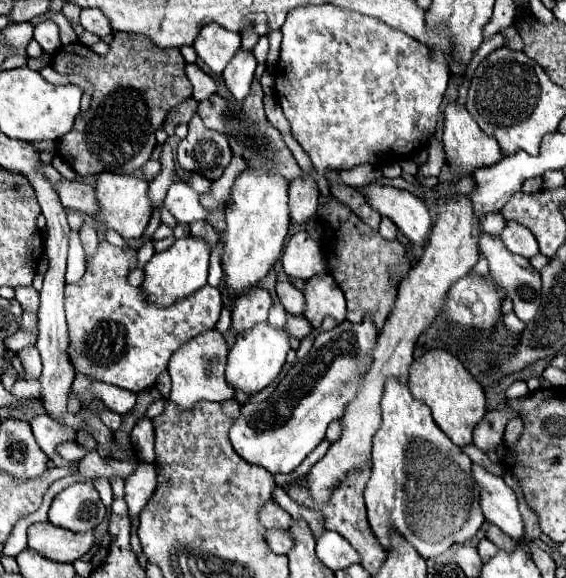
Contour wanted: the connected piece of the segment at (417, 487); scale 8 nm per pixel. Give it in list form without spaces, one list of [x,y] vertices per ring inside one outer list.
[[[390,378],[382,396],[382,426],[372,438],[372,476],[364,492],[368,522],[378,542],[388,550],[392,534],[400,534],[424,560],[428,560],[446,552],[452,544],[464,544],[476,536],[484,524],[484,516],[478,504],[480,492],[470,474],[470,466],[470,458],[436,426],[430,408],[424,402],[414,400],[408,384]]]

